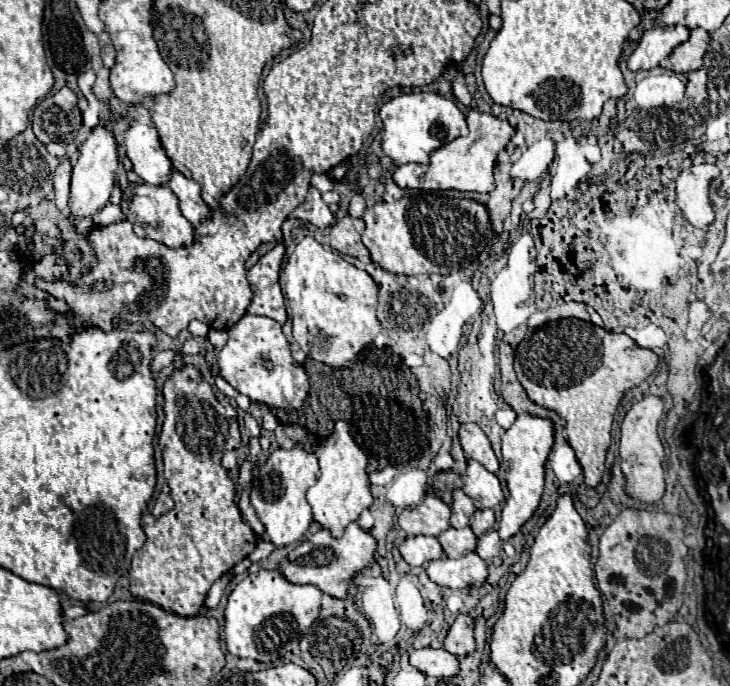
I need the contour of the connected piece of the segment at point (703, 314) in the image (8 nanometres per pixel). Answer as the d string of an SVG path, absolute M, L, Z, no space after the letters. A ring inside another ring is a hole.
M693 301L689 305L689 327L687 327L687 341L695 341L701 331L701 325L709 319L709 309L701 301Z

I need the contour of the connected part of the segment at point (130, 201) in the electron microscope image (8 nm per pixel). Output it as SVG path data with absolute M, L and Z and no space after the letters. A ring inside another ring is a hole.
M131 183L123 189L121 195L121 211L125 219L133 225L137 237L151 237L167 247L181 247L193 241L193 225L181 215L177 197L165 185L149 185L149 183Z

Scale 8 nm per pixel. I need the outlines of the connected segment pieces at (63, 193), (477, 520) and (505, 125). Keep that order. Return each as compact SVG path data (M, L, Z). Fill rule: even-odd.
M70 159L63 160L57 167L53 178L53 186L56 194L55 204L57 208L64 213L68 211L69 206L71 164Z
M479 509L479 511L473 513L469 525L471 525L473 533L479 537L479 535L483 535L483 533L487 533L489 529L495 527L495 515L493 515L491 509Z
M469 111L467 117L469 133L465 137L457 137L455 141L435 149L427 165L405 163L399 165L393 173L393 181L401 189L421 189L421 191L475 191L489 193L495 189L493 185L493 167L497 153L505 149L515 129L505 119L497 119L493 115L485 115L481 111Z

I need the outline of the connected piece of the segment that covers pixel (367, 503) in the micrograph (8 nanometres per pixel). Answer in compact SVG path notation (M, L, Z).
M337 421L333 435L327 437L323 443L319 443L315 455L321 467L321 475L317 483L307 491L307 501L313 507L313 519L323 529L331 531L333 537L341 537L345 527L357 521L361 511L369 509L373 503L373 497L369 491L369 477L365 471L367 457L355 445L345 421Z

